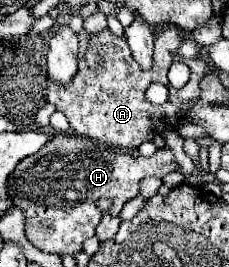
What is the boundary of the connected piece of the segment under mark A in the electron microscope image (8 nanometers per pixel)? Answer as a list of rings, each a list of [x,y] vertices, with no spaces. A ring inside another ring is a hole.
[[[176,26],[172,28],[160,28],[156,32],[156,46],[154,46],[154,68],[150,72],[144,72],[132,58],[132,52],[126,44],[124,38],[114,36],[110,30],[104,30],[100,34],[91,35],[85,30],[77,33],[79,41],[78,53],[78,74],[76,78],[70,82],[70,86],[60,88],[52,82],[48,82],[48,100],[66,114],[68,122],[70,122],[70,130],[74,134],[80,136],[88,136],[92,140],[104,142],[106,146],[114,146],[114,148],[138,148],[144,140],[152,140],[154,136],[162,136],[164,130],[174,130],[180,122],[180,112],[182,112],[182,104],[190,102],[194,98],[200,96],[200,78],[204,74],[210,72],[208,64],[200,58],[196,60],[186,60],[184,64],[190,68],[190,80],[182,90],[176,90],[168,84],[166,74],[172,62],[182,60],[174,54],[174,50],[178,50],[180,46],[180,30]],[[89,41],[96,44],[98,54],[102,56],[102,64],[98,68],[88,68],[88,64],[84,59],[85,51]],[[150,82],[160,82],[164,86],[168,86],[170,94],[168,100],[162,106],[154,106],[146,100],[146,88]]]

